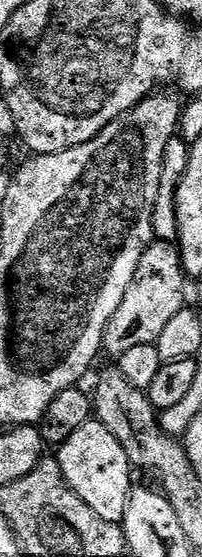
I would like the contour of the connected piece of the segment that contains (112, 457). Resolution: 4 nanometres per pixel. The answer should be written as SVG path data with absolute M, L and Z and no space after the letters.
M96 421L83 424L59 447L55 458L74 495L83 500L103 522L120 524L127 509L129 494L135 487L134 472L123 445L119 445L119 441L115 441L111 433L107 433L104 425Z

